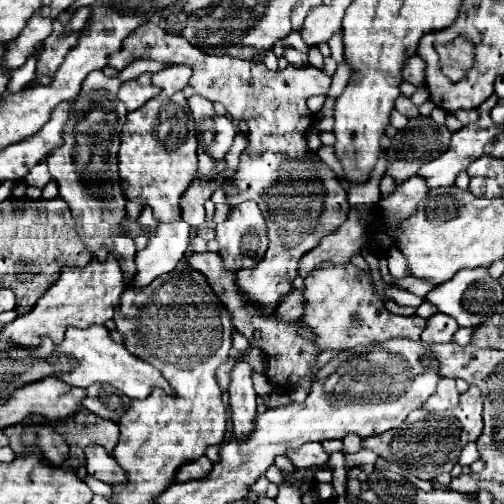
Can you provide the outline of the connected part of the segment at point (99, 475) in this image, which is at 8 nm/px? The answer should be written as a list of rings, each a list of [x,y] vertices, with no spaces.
[[[90,445],[86,447],[86,469],[94,479],[100,479],[110,485],[126,483],[126,473],[116,463],[112,455],[108,455],[102,447]]]

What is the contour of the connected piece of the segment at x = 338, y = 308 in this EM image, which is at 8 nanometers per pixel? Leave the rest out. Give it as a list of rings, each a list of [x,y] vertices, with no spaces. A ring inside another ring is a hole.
[[[352,261],[344,265],[320,263],[306,279],[304,279],[304,299],[306,309],[302,321],[318,335],[318,347],[324,349],[354,349],[358,345],[374,345],[394,337],[420,339],[424,331],[425,319],[413,315],[404,317],[388,311],[384,301],[376,295],[370,285],[370,275],[358,269]]]

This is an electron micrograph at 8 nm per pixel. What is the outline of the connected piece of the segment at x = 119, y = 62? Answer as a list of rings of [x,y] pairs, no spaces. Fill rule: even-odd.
[[[144,23],[140,25],[132,35],[128,35],[124,39],[124,47],[110,55],[108,65],[114,69],[124,69],[126,65],[130,65],[132,59],[158,59],[170,65],[188,65],[194,71],[204,69],[204,81],[194,81],[196,91],[204,91],[198,93],[210,101],[220,101],[226,111],[232,117],[244,117],[248,121],[248,147],[242,151],[240,155],[240,165],[234,171],[234,175],[230,177],[226,173],[226,181],[222,183],[226,195],[228,195],[228,205],[234,207],[238,201],[256,201],[266,217],[266,225],[268,225],[268,237],[270,237],[270,247],[266,251],[266,255],[262,257],[262,263],[258,263],[256,267],[252,267],[248,273],[238,271],[236,273],[236,285],[250,297],[254,299],[254,303],[262,303],[262,307],[272,313],[280,299],[286,297],[286,293],[292,291],[292,281],[298,275],[298,261],[300,257],[314,249],[318,245],[318,241],[326,235],[330,235],[332,231],[336,231],[348,215],[348,201],[346,201],[346,189],[342,187],[338,175],[328,169],[324,163],[316,161],[316,155],[308,149],[306,145],[306,131],[312,125],[312,113],[306,105],[308,97],[318,95],[318,93],[328,93],[330,81],[332,77],[324,71],[324,69],[316,69],[312,65],[304,65],[304,67],[294,67],[288,65],[286,69],[276,69],[276,71],[268,71],[268,67],[264,63],[246,63],[244,59],[238,57],[228,57],[228,55],[204,55],[202,51],[198,51],[196,47],[192,47],[192,55],[190,55],[190,43],[180,37],[180,35],[168,35],[164,29],[160,29],[154,23]],[[306,163],[314,163],[314,171],[320,179],[322,185],[304,185],[300,183],[300,175],[306,169]],[[298,195],[310,195],[312,201],[300,201],[298,203]]]

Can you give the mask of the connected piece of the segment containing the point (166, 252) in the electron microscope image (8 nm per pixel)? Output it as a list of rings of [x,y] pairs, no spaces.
[[[184,221],[158,225],[148,245],[136,253],[136,275],[132,277],[130,287],[146,287],[156,277],[174,271],[186,253],[188,231],[190,227]]]

